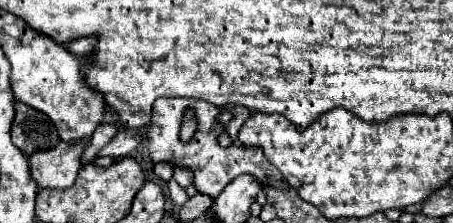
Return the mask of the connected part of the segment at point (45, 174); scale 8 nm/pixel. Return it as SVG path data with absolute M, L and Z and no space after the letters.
M86 140L76 146L68 142L60 142L54 150L30 154L28 162L30 162L30 172L32 172L32 180L36 182L36 188L64 190L72 186L78 170L82 168L80 154L86 144L88 144Z

